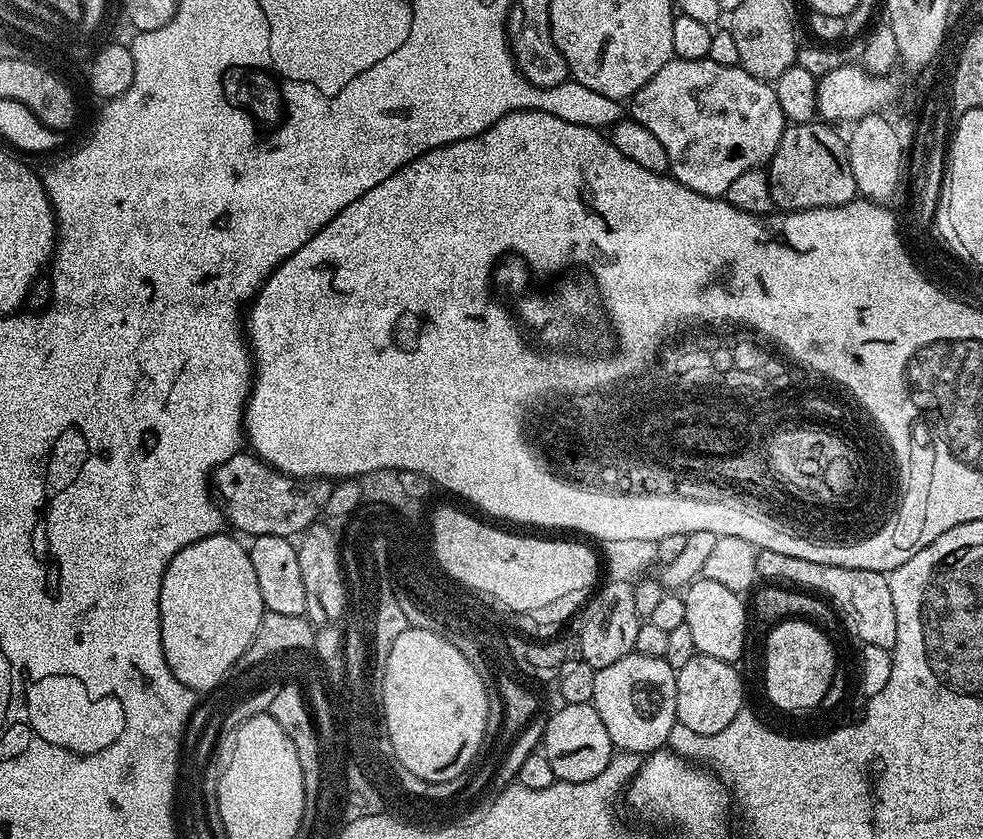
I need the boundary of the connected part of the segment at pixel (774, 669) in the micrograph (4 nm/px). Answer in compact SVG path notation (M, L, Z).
M799 618L782 620L771 629L764 640L764 688L768 691L768 700L784 712L804 712L807 708L819 709L823 696L830 690L831 680L838 672L836 652L828 641L823 627Z

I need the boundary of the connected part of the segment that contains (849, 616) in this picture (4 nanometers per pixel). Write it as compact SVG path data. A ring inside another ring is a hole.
M759 549L756 553L756 575L768 582L783 582L812 594L819 594L830 602L838 620L848 627L861 645L896 647L898 618L894 618L894 594L890 594L890 582L883 572L874 570L846 570L846 566L834 566L822 562L805 562L802 558L789 558L774 550Z

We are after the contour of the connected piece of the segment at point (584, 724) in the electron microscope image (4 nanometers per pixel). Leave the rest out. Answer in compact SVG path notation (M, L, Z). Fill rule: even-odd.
M564 704L552 717L547 717L542 751L550 758L557 781L566 782L598 778L614 755L610 734L606 734L606 726L602 726L602 718L598 718L598 710L592 704Z

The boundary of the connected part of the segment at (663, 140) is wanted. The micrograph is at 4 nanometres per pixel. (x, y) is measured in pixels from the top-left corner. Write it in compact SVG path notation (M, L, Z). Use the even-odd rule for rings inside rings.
M673 58L669 60L666 66L662 66L662 70L658 70L658 74L654 74L654 78L650 78L650 82L646 82L646 86L642 86L642 90L638 90L630 97L631 104L631 119L638 121L642 126L646 126L646 130L650 130L650 134L654 134L654 138L658 138L659 144L666 150L668 172L672 179L698 194L713 198L723 198L726 190L730 190L730 185L742 174L746 174L746 170L764 168L768 161L771 160L774 150L778 150L778 142L782 138L786 127L782 106L778 106L778 94L769 81L754 78L754 74L750 74L745 68L739 66L718 66L718 62L709 59L678 60Z

